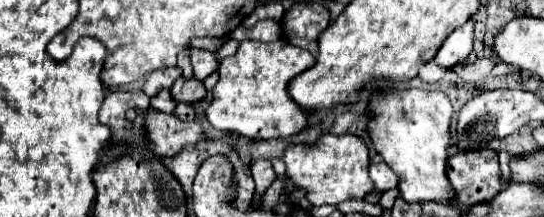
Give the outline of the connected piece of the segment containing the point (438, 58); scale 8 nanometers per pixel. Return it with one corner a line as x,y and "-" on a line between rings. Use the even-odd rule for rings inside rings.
467,21
463,27
455,29
443,41
443,45
439,47
433,61
445,69
451,69
451,67
463,63
469,57
471,49
473,49
473,21

